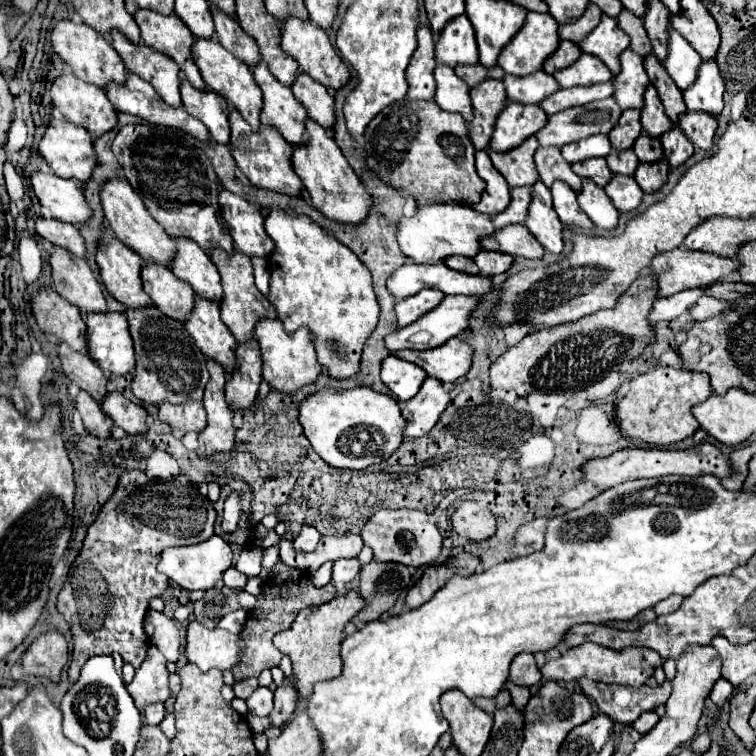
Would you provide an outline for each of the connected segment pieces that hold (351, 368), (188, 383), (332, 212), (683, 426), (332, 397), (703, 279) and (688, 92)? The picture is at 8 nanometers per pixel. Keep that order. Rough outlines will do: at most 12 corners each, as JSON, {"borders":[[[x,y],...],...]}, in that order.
{"borders":[[[272,207],[268,301],[334,379],[380,313],[368,267]],[[156,305],[128,309],[140,401],[200,401],[206,357]],[[306,121],[292,165],[328,219],[360,223],[372,197],[332,133]],[[654,365],[628,381],[616,423],[666,447],[698,429],[700,371]],[[370,387],[324,389],[298,419],[340,469],[386,461],[402,443],[398,401]],[[674,249],[652,259],[658,297],[708,287],[740,265]],[[716,59],[702,61],[682,91],[688,111],[722,111]]]}

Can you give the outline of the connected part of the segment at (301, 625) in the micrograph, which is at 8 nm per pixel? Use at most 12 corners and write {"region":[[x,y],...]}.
{"region":[[350,589],[298,613],[274,645],[292,659],[296,689],[342,671],[344,625],[364,599]]}

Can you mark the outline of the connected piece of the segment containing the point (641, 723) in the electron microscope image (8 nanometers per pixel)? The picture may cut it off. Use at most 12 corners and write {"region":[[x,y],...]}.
{"region":[[654,711],[640,715],[632,723],[638,733],[646,733],[658,723]]}

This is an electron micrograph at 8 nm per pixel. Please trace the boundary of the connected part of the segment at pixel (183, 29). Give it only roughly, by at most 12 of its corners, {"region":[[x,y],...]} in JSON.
{"region":[[138,9],[142,41],[172,57],[196,89],[206,89],[192,59],[192,31],[178,15]]}

